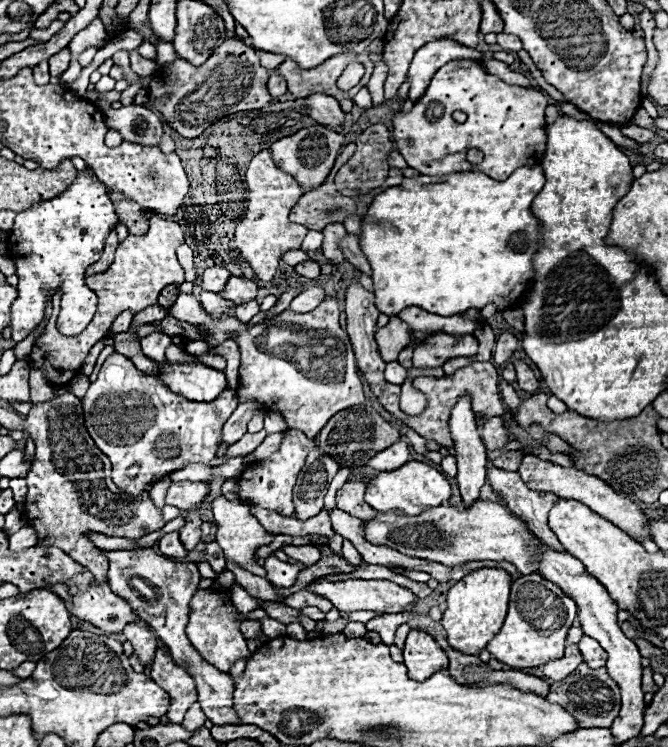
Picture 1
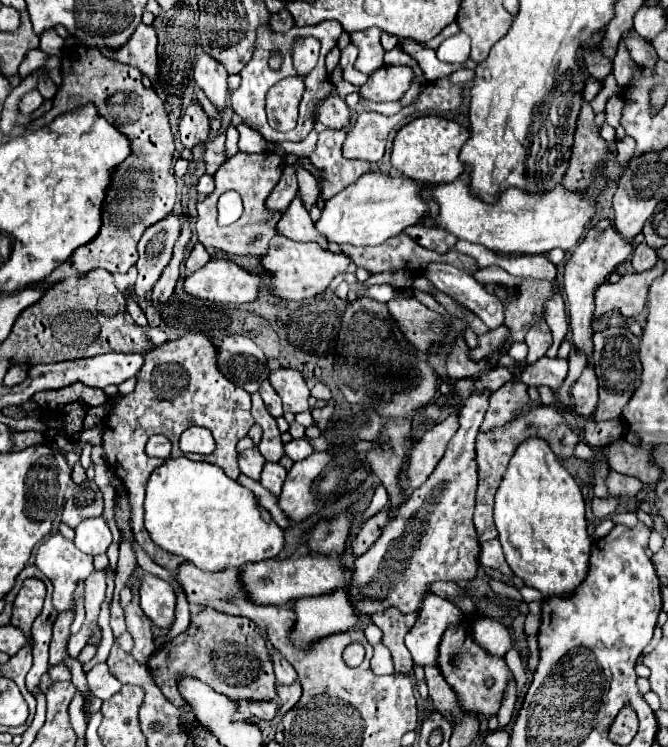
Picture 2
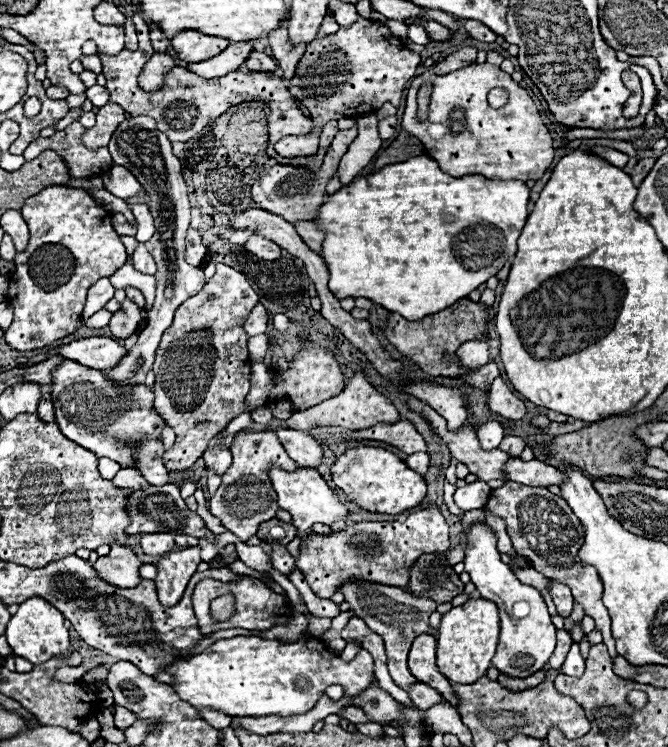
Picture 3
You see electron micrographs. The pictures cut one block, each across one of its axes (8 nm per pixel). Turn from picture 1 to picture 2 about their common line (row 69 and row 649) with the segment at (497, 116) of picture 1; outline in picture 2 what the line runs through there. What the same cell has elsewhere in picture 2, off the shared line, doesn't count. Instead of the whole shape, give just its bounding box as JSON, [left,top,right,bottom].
[440,620,510,716]

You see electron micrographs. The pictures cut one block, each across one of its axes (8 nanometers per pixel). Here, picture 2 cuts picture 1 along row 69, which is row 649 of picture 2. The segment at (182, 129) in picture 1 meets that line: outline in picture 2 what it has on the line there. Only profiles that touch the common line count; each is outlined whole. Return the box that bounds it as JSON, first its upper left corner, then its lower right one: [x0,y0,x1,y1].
[148,608,276,702]

